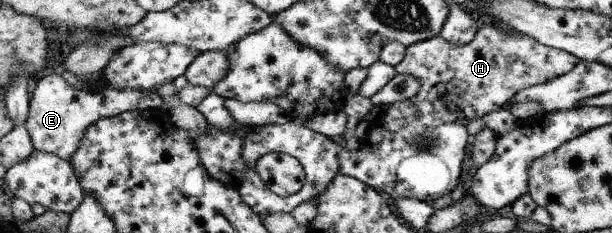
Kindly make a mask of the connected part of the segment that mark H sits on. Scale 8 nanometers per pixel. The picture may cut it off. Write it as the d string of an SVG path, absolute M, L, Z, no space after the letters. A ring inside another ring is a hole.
M486 21L479 25L475 37L468 44L452 44L444 40L440 34L414 43L407 48L405 59L395 69L398 74L412 75L421 82L421 95L415 98L421 101L421 108L414 109L410 101L397 102L391 106L391 112L383 116L378 115L379 120L360 141L357 150L340 149L337 154L339 173L358 179L391 201L413 198L431 202L444 195L457 195L460 189L462 162L468 145L468 123L507 107L513 102L516 93L522 89L544 84L569 73L579 61L570 53L544 46L528 35L514 30L503 30ZM437 98L444 103L438 111L433 108L433 102Z

